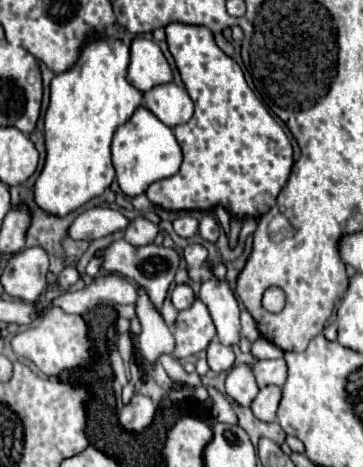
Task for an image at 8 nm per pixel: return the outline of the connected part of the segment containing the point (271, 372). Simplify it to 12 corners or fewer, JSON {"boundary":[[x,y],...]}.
{"boundary":[[282,358],[256,362],[252,372],[260,388],[286,382]]}

